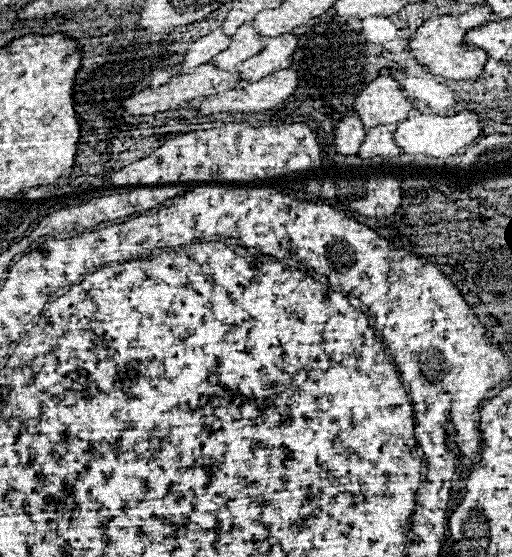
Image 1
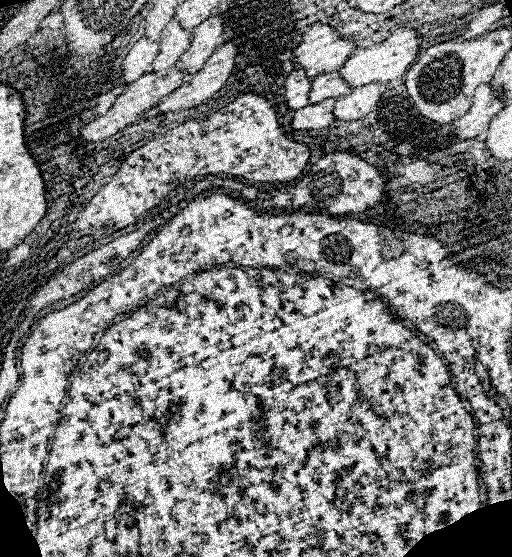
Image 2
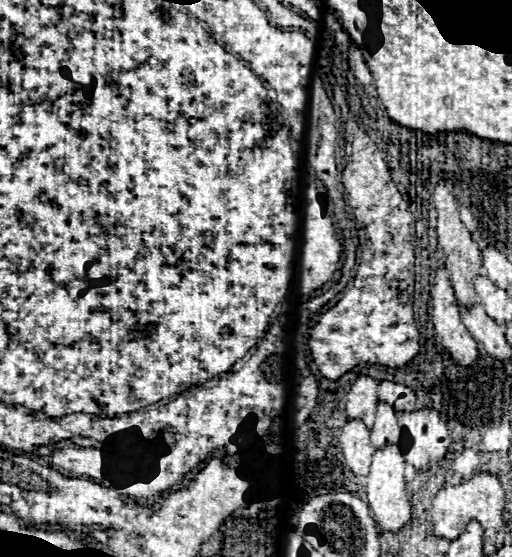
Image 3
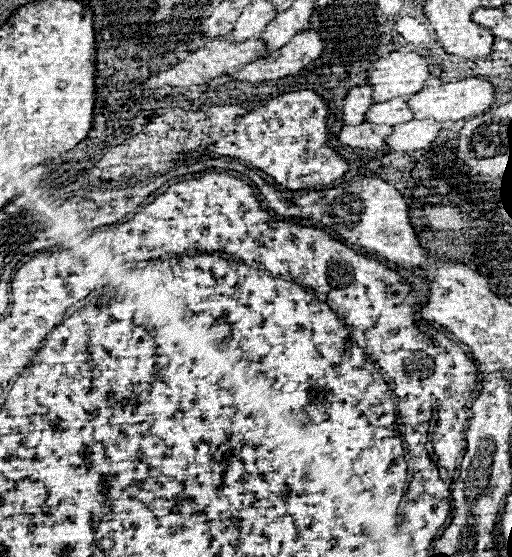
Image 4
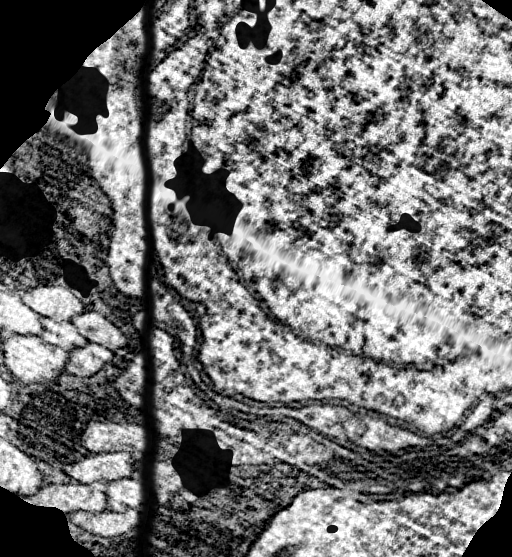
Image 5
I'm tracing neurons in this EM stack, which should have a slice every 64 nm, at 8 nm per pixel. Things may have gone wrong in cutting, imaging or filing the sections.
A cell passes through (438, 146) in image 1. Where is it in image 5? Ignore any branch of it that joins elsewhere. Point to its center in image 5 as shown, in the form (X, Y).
(4, 308)

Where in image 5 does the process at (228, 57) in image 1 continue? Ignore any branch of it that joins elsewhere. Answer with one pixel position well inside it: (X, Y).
(129, 492)

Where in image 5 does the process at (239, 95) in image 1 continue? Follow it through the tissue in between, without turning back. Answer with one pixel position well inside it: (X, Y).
(104, 437)

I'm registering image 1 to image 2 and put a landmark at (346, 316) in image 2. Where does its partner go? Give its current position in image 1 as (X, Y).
(330, 330)

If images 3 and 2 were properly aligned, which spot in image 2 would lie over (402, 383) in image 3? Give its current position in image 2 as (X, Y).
(287, 88)

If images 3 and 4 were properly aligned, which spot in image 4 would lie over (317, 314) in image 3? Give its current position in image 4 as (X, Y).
(279, 187)

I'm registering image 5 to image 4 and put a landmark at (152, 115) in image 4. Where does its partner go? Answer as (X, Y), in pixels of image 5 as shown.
(240, 468)

